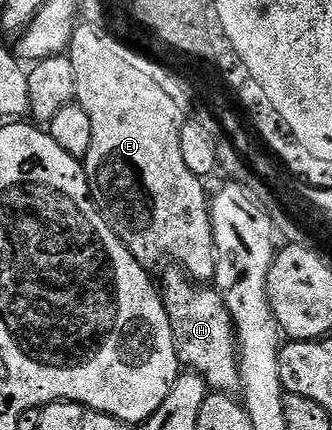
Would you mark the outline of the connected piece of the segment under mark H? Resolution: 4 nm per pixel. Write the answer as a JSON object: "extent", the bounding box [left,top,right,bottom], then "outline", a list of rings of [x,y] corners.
{"extent":[160,267,242,394],"outline":[[[170,267],[160,277],[160,292],[172,323],[178,360],[187,370],[199,373],[211,390],[233,394],[242,384],[239,369],[239,341],[233,318],[217,288],[195,283],[181,267]]]}

